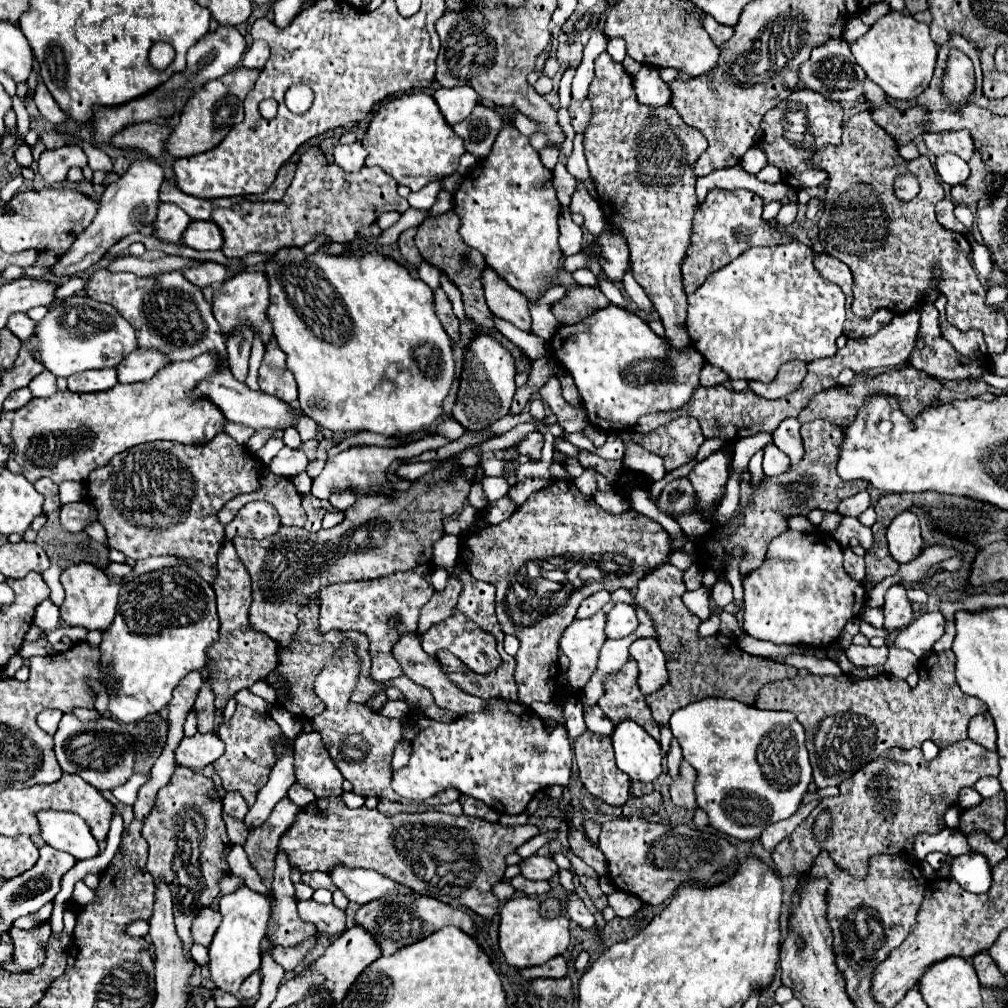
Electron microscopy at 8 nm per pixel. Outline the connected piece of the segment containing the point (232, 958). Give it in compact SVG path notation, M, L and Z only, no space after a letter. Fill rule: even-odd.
M244 884L234 894L220 898L220 914L222 924L210 944L210 976L216 988L236 994L240 984L260 968L260 944L266 938L270 904L264 894L254 892Z

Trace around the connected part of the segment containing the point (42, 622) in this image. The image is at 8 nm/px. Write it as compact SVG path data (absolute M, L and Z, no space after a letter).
M46 598L42 604L38 604L38 608L36 608L36 616L34 616L34 622L36 622L36 626L40 626L40 628L56 628L58 626L58 618L60 618L60 614L58 614L58 606L50 600L50 598Z

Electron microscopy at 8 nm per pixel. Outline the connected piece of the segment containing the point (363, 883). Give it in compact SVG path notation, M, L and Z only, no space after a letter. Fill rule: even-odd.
M334 864L332 882L344 892L344 896L350 902L356 902L356 904L366 904L370 900L378 900L378 898L382 898L386 894L394 894L394 892L410 894L410 888L398 886L390 878L384 878L374 870L348 868L344 864Z

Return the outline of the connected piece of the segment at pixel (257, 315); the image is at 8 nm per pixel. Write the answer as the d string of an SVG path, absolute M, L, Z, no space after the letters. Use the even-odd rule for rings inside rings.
M242 270L238 274L234 274L224 284L218 286L214 300L212 300L212 312L214 312L214 318L218 320L218 324L222 326L224 336L226 336L226 330L234 328L238 322L250 322L250 326L254 330L256 328L260 330L260 336L264 342L268 342L272 336L272 322L266 314L268 306L270 306L270 282L268 282L264 270L256 270L256 272Z

